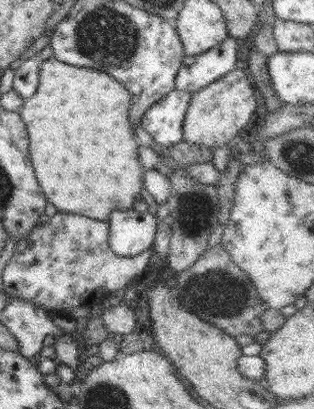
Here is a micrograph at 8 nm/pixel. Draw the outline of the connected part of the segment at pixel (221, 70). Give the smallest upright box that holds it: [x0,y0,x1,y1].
[174,35,240,93]

